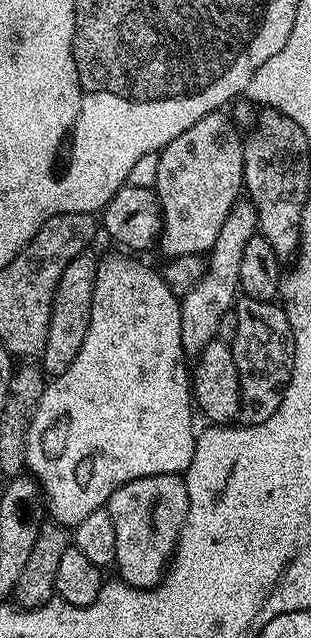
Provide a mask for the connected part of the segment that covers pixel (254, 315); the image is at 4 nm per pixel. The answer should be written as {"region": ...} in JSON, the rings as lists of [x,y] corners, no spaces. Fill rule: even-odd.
{"region":[[[240,296],[233,306],[235,338],[230,338],[239,376],[239,417],[243,425],[265,423],[281,403],[291,377],[295,340],[282,304]]]}

